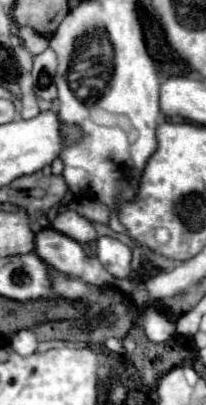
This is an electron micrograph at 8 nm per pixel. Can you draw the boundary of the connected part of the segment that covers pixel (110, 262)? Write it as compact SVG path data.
M102 236L98 238L98 260L114 278L124 278L130 272L132 250L116 238Z

